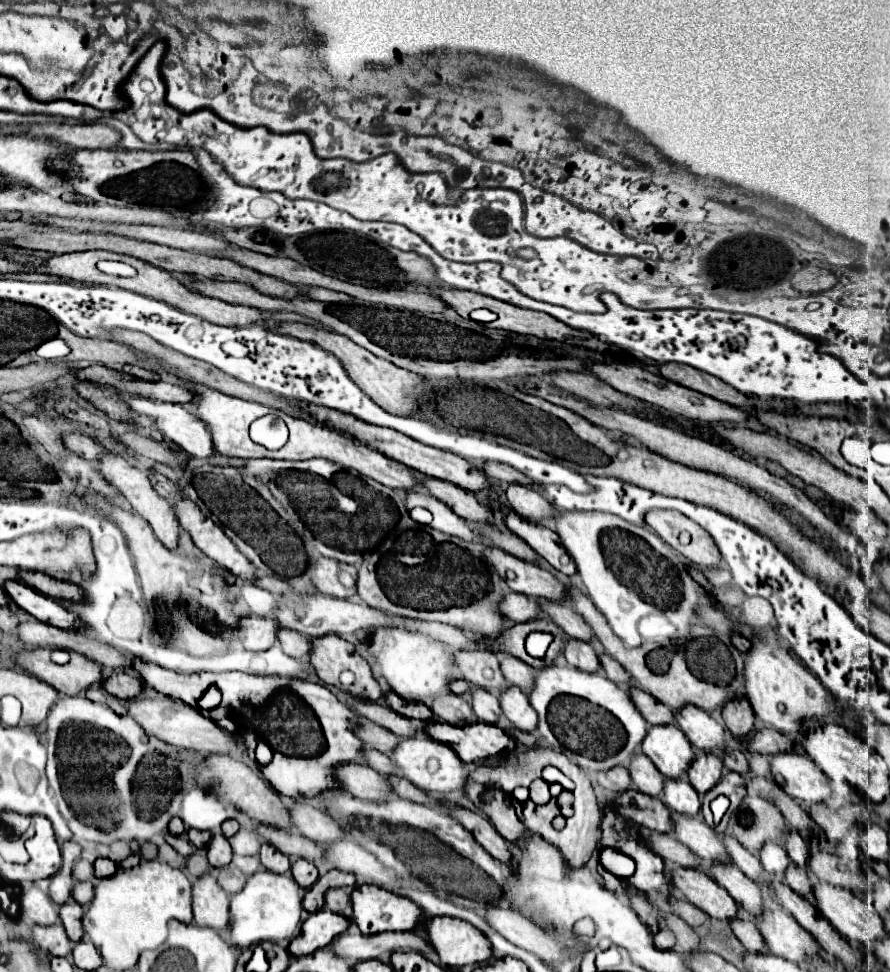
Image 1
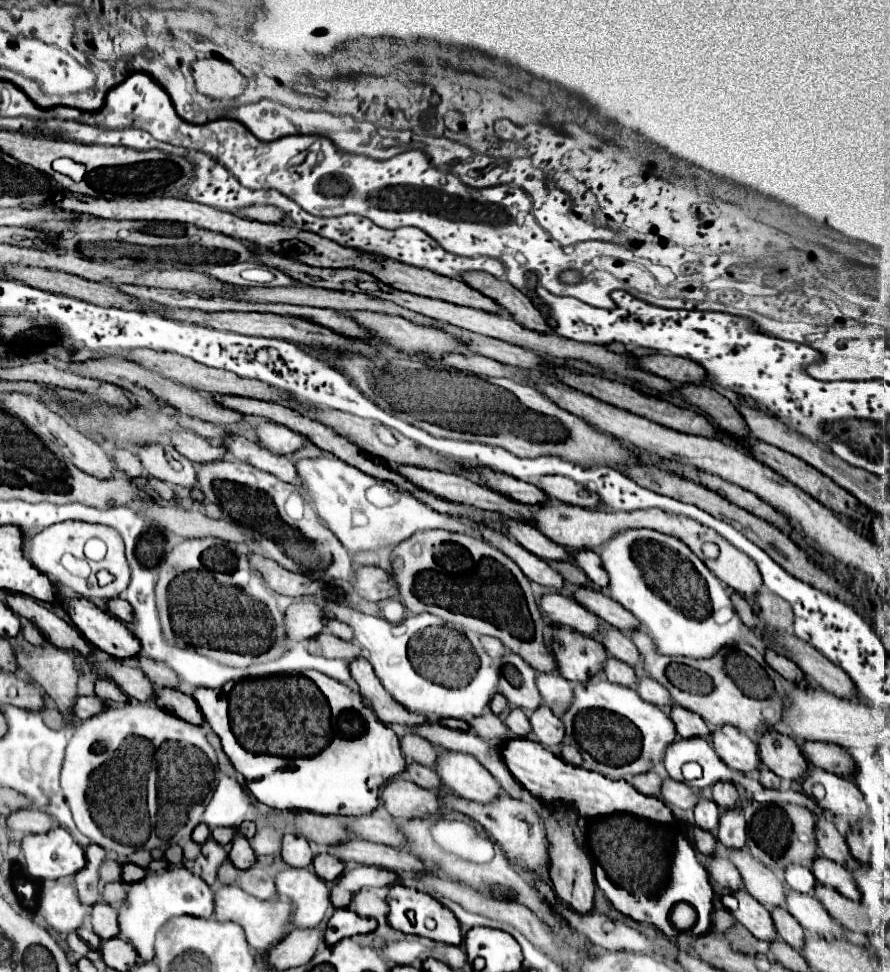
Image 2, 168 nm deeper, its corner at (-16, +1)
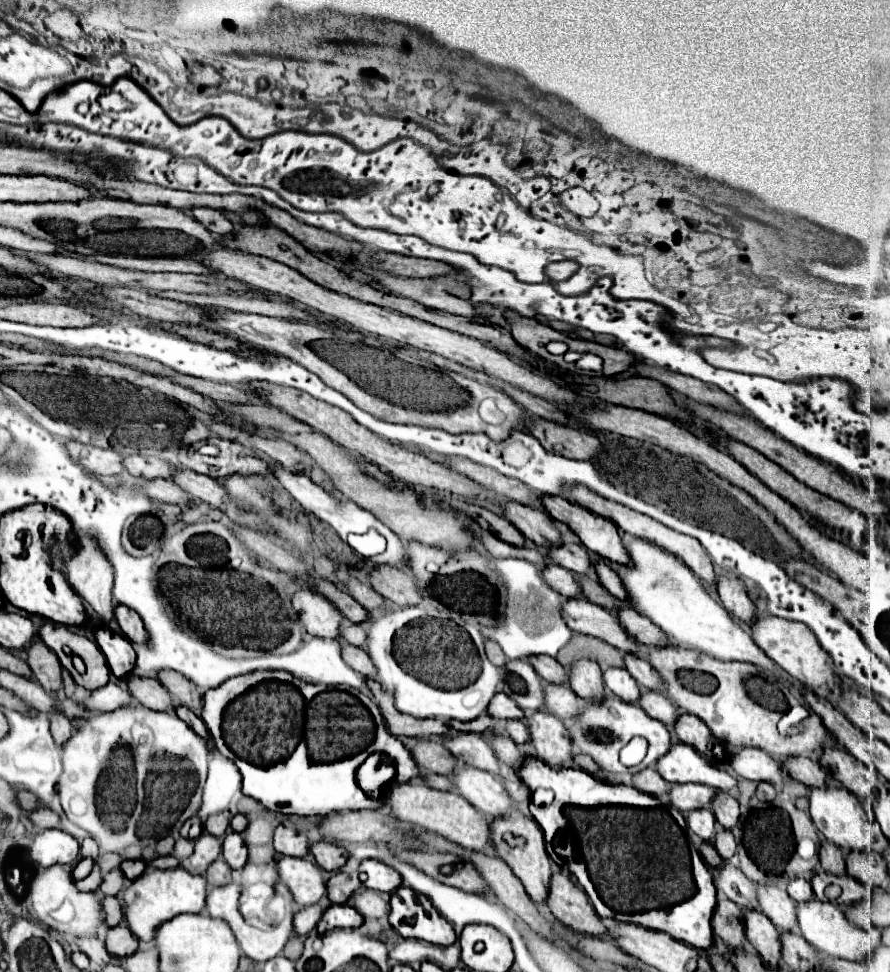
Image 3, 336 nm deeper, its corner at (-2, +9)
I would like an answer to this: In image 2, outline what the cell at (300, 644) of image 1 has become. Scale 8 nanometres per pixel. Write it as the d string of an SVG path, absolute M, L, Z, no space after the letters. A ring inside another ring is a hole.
M322 633L318 637L314 637L310 641L310 653L314 655L324 655L324 657L336 657L336 659L346 659L346 661L354 661L358 657L362 657L360 647L356 647L354 643L342 641L330 633Z

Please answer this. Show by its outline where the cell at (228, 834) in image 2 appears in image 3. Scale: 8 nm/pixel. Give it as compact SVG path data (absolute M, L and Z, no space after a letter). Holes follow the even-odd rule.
M226 811L226 813L218 813L218 815L208 817L208 821L204 823L204 829L214 837L224 837L228 825L230 825L230 813Z

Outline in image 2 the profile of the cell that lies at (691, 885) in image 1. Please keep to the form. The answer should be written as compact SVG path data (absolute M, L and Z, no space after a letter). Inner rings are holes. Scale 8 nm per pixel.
M736 891L734 897L740 901L740 909L732 913L736 915L736 921L740 921L758 941L772 943L778 937L778 933L768 909L762 907L758 901L752 901L752 897L746 891Z

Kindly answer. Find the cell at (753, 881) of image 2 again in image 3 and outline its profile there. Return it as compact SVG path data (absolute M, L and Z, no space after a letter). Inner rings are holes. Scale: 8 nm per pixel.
M756 883L756 893L758 893L760 911L778 929L798 933L798 925L794 921L794 901L788 897L786 891L778 889L776 885L760 885L760 883Z

